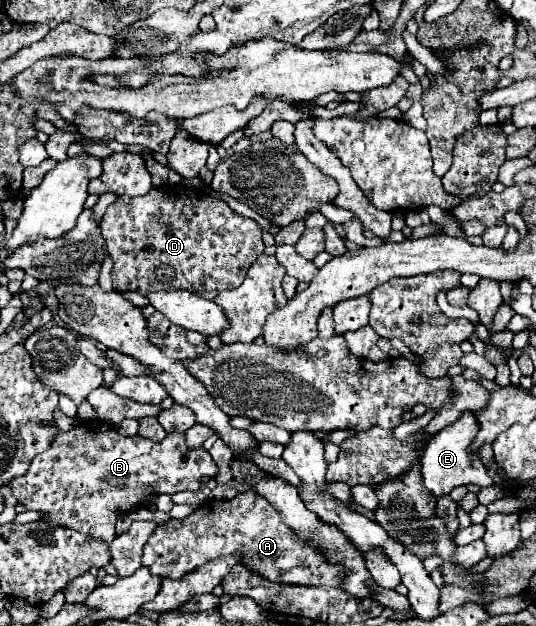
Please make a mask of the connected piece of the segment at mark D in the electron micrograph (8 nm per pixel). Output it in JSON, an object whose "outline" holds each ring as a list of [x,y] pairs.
{"outline":[[[160,185],[160,187],[152,187],[146,195],[142,197],[118,197],[112,205],[108,205],[102,221],[100,221],[100,229],[102,229],[102,237],[106,241],[106,249],[114,261],[114,267],[112,267],[112,283],[114,283],[114,289],[116,291],[138,291],[142,295],[146,295],[148,291],[170,291],[170,289],[186,289],[186,291],[192,291],[204,299],[214,299],[220,291],[226,291],[226,289],[234,289],[234,287],[240,287],[242,281],[244,281],[244,275],[248,271],[248,267],[254,263],[254,259],[264,251],[264,243],[262,243],[262,229],[260,225],[254,221],[254,219],[248,219],[248,217],[242,217],[238,215],[236,211],[232,211],[228,207],[226,201],[222,199],[216,199],[212,197],[210,193],[206,193],[206,189],[200,189],[200,187],[192,187],[188,189],[188,185],[176,185],[176,187],[170,187],[170,185]]]}

